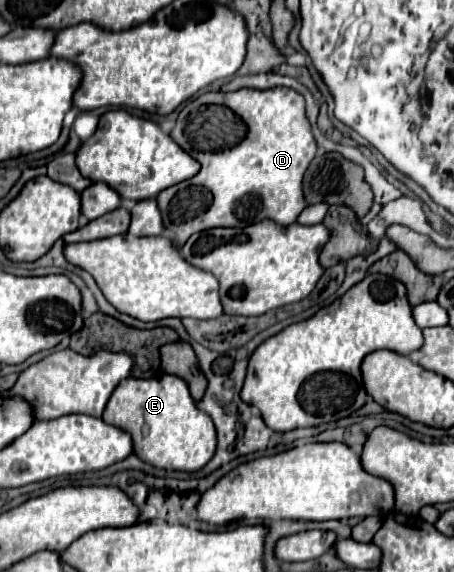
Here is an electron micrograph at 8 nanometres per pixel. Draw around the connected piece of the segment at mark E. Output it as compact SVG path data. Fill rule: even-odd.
M164 373L152 379L124 379L118 389L114 389L102 419L128 431L134 439L134 453L154 467L192 473L214 457L214 423L208 413L196 407L186 381L180 377Z

